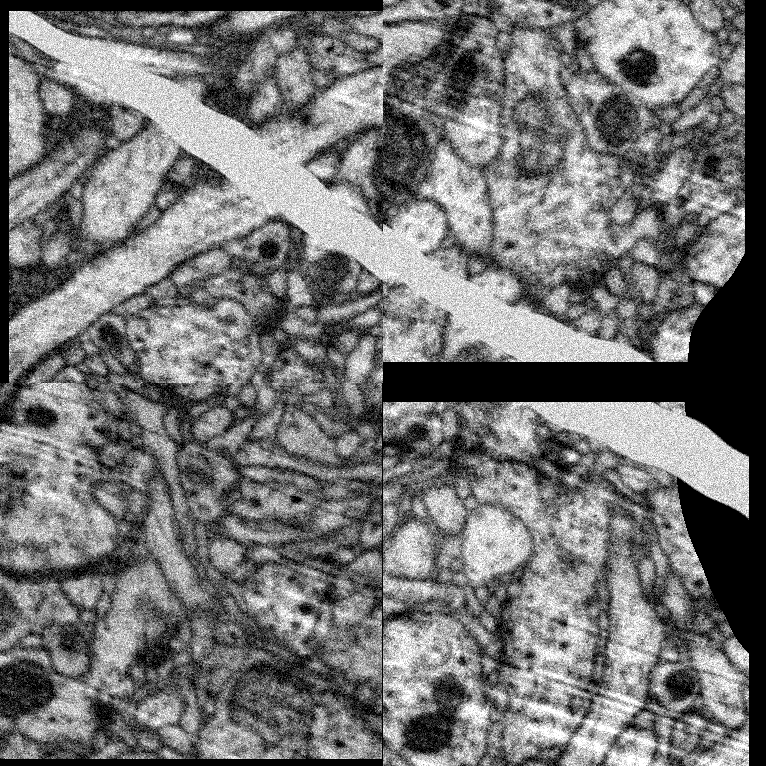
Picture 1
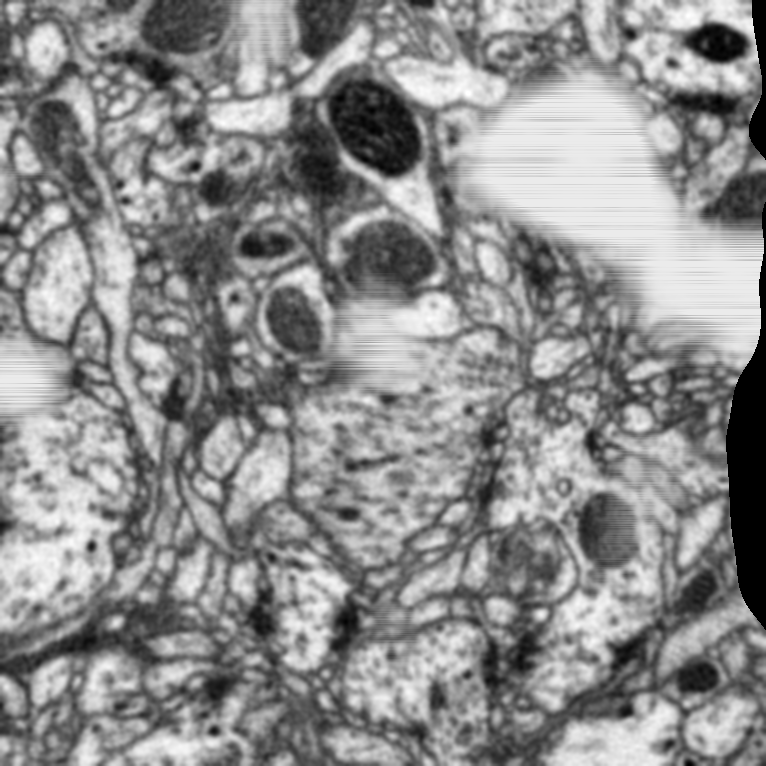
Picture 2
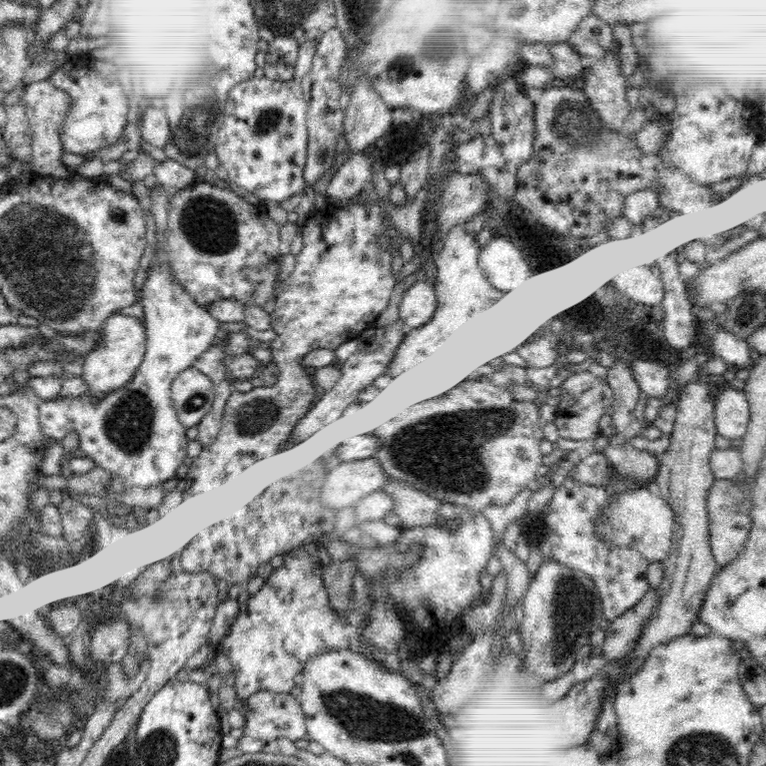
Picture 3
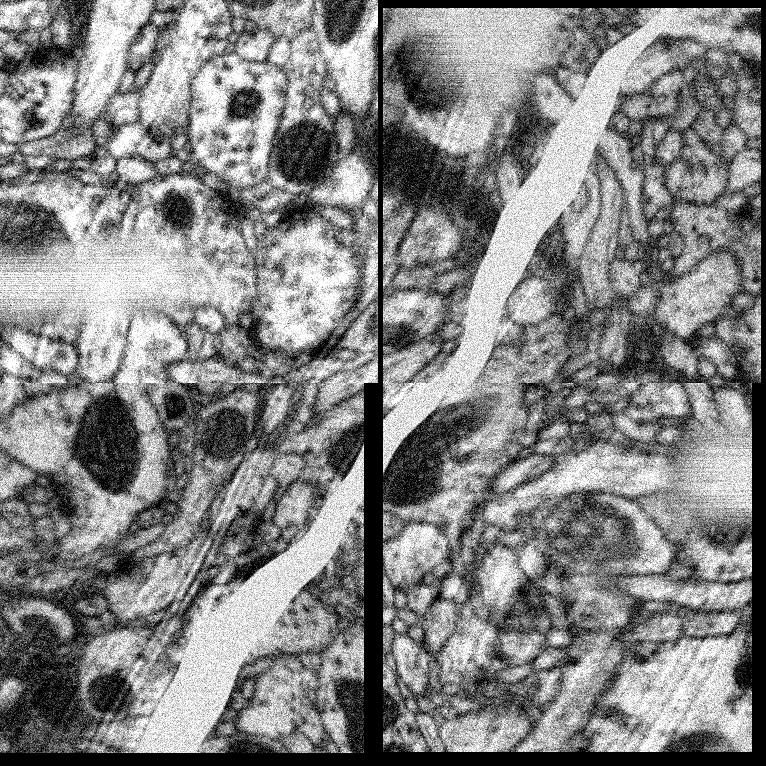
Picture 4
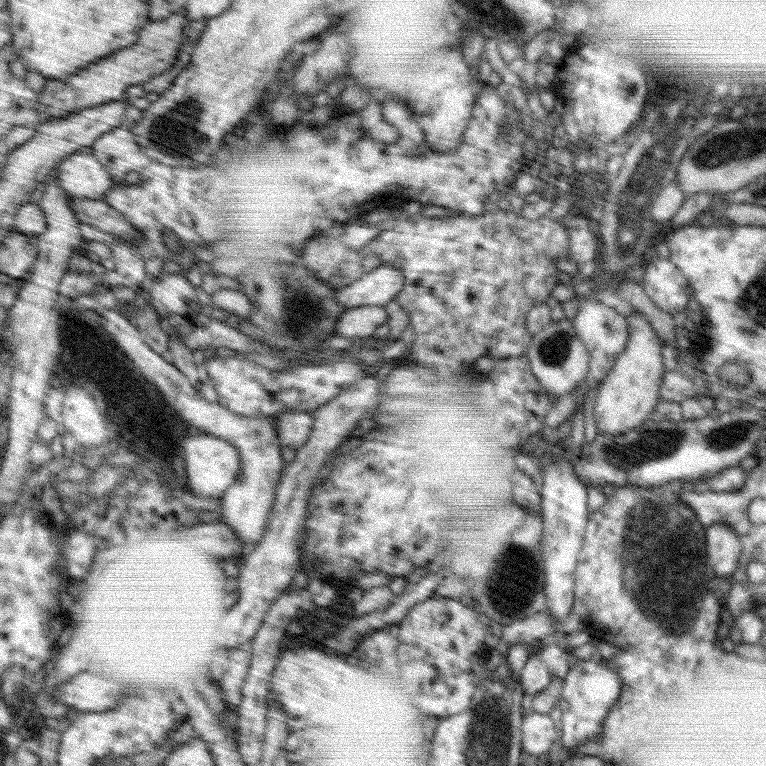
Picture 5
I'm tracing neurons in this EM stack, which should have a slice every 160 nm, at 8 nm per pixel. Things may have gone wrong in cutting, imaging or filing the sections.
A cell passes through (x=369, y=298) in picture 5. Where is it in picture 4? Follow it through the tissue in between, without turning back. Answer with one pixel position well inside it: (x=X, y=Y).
(x=290, y=512)

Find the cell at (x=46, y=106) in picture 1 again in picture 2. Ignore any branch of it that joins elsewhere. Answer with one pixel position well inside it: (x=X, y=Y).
(x=26, y=157)

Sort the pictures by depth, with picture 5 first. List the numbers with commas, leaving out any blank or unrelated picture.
5, 3, 4, 2, 1

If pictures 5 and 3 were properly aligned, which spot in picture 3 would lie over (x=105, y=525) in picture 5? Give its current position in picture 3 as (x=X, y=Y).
(x=607, y=183)

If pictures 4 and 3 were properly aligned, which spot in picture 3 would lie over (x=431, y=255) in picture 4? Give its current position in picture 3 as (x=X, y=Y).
(x=429, y=233)

